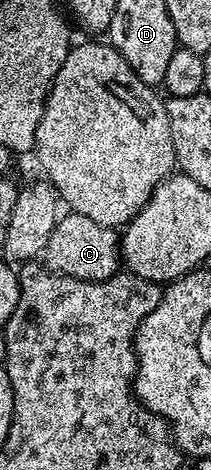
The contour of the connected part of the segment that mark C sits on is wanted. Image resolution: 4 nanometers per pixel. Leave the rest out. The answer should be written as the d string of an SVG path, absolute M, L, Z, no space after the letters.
M70 211L68 215L62 215L55 230L51 230L43 253L44 263L55 272L80 280L106 280L116 276L123 264L118 233L107 226L99 226L99 222L91 222L91 218L83 218L78 212Z

